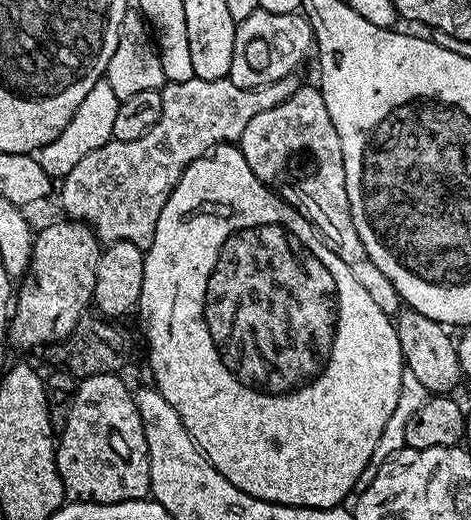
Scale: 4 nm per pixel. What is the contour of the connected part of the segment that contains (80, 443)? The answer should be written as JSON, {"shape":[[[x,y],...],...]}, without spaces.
{"shape":[[[110,372],[85,376],[78,381],[67,426],[58,437],[55,450],[57,470],[63,483],[63,495],[68,501],[80,504],[116,504],[145,500],[151,496],[149,450],[145,442],[145,430],[132,389],[127,389],[123,378],[122,375]]]}

